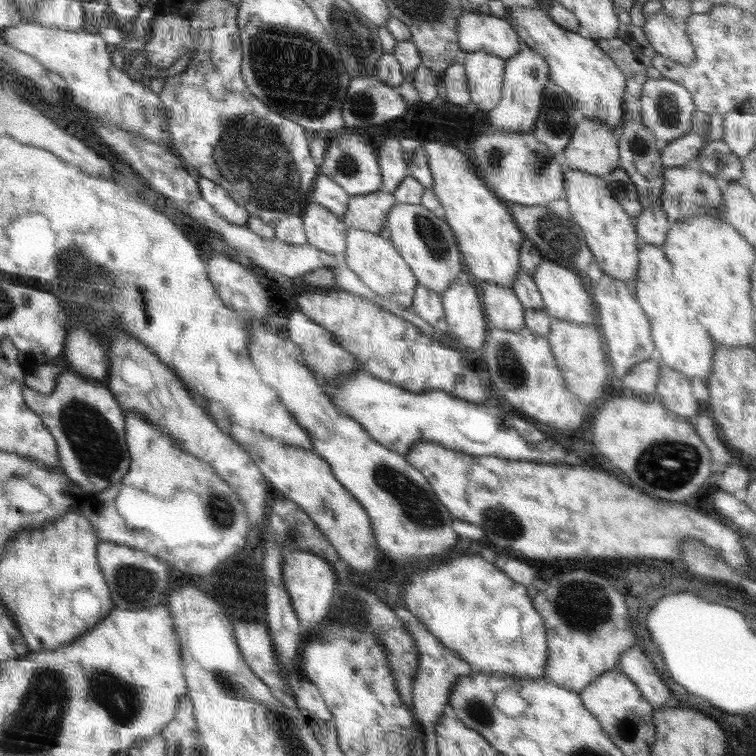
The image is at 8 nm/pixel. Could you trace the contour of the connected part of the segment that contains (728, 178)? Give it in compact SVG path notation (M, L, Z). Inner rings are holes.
M720 137L714 141L708 140L695 159L704 172L716 179L722 190L730 182L742 178L740 160L741 157L734 154Z

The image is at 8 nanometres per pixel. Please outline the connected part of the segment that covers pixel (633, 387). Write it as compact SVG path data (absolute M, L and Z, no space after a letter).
M653 359L636 364L636 366L621 379L624 390L626 390L626 392L644 394L643 397L646 399L654 399L656 384L658 384L658 378L660 378L661 366L662 364Z

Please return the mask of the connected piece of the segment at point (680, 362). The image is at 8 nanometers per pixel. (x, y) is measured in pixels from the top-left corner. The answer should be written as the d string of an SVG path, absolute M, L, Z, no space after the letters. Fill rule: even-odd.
M642 242L638 250L638 272L632 282L634 296L651 324L652 340L655 350L662 355L663 365L670 366L689 379L701 378L706 381L712 374L714 350L718 344L695 318L693 308L688 306L662 247Z

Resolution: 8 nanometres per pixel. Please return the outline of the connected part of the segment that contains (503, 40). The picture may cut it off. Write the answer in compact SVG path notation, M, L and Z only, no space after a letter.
M466 7L456 27L462 52L486 51L504 60L521 49L518 31L506 21L487 11Z

